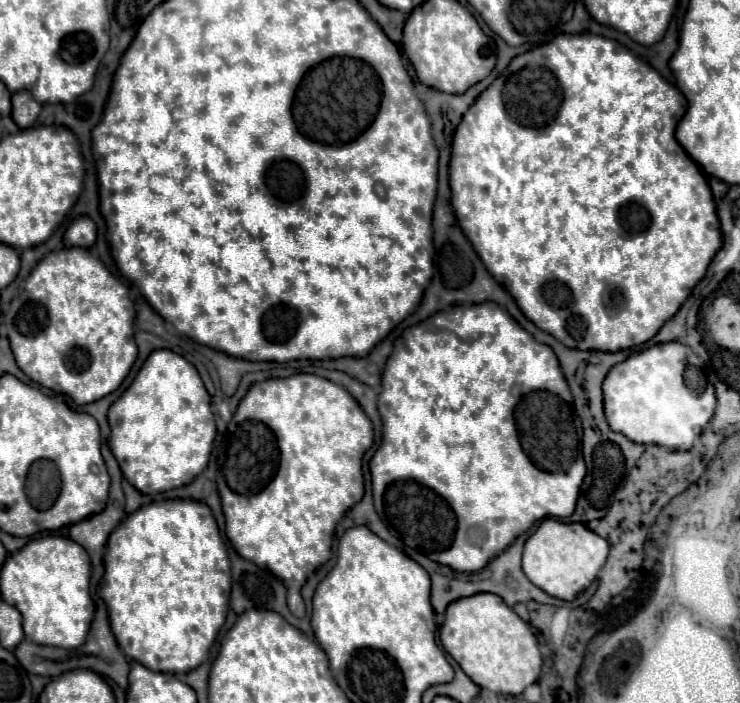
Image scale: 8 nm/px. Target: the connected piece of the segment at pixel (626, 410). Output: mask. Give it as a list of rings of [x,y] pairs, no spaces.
[[[664,342],[628,356],[604,380],[604,410],[614,432],[638,444],[688,450],[710,422],[716,406],[714,386],[706,380],[702,360],[682,342]]]

